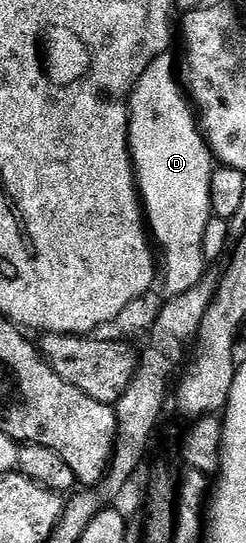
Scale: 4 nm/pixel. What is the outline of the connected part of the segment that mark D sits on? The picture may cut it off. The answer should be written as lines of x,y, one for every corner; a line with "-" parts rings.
166,53
155,58
133,88
127,112
127,147
131,150
135,186
139,189
139,200
150,237
163,253
161,286
163,282
164,288
168,290
166,293
174,296
189,292
189,288
193,288
193,284
197,284
197,280
201,280
205,273
203,241
205,228
213,216
209,200
213,155
199,128
199,120
190,97
185,93
184,83
180,75
179,78
175,75
175,62
171,57
170,53

